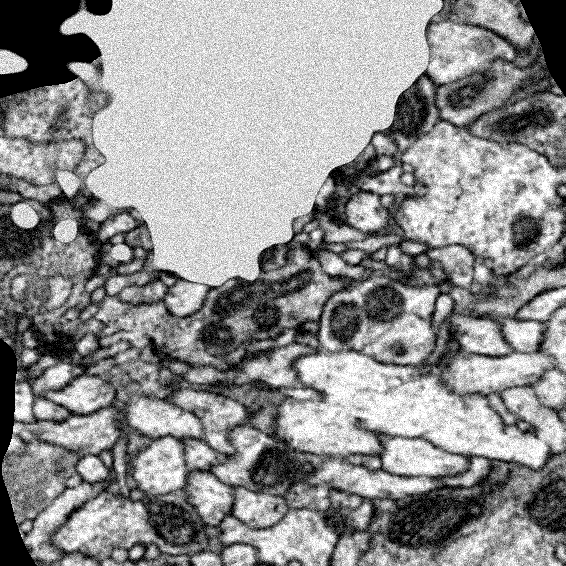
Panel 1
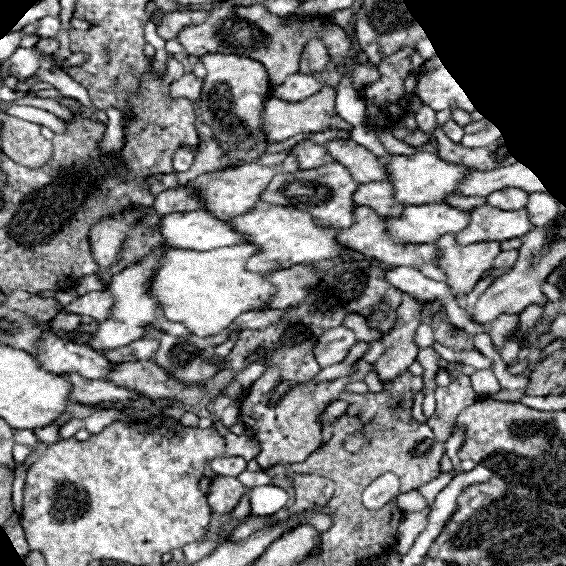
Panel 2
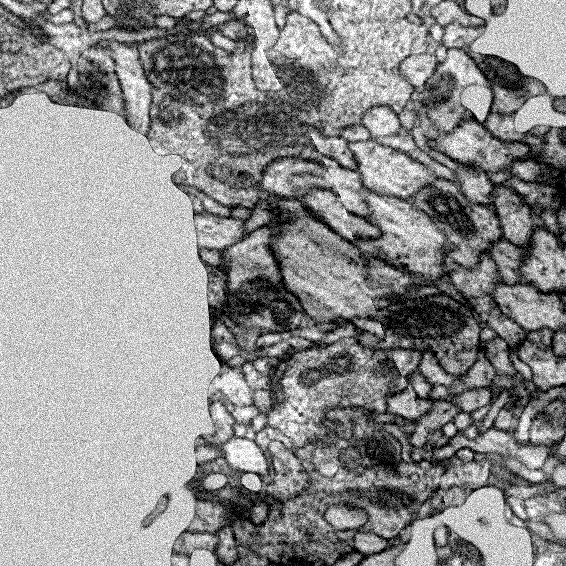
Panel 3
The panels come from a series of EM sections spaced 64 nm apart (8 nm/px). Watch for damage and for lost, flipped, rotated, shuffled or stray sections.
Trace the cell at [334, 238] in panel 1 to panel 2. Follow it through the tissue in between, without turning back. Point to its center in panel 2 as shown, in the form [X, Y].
[130, 493]

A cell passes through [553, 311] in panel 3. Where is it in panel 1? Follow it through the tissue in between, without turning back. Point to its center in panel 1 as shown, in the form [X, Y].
[157, 418]

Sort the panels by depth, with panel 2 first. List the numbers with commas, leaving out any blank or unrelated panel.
2, 3, 1

